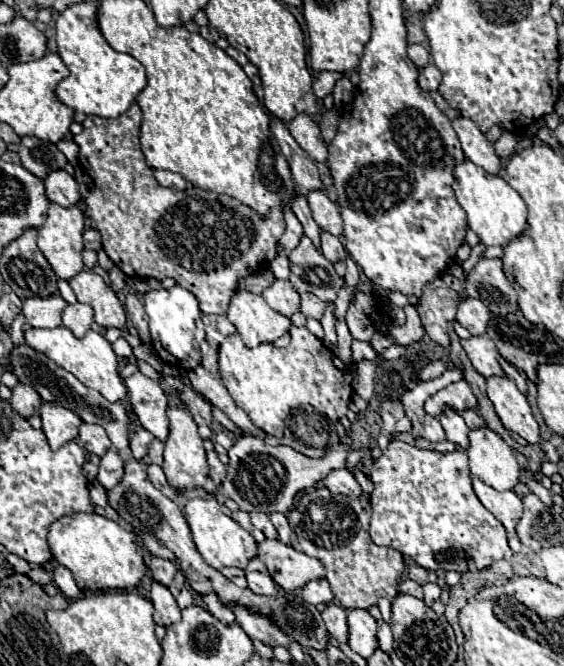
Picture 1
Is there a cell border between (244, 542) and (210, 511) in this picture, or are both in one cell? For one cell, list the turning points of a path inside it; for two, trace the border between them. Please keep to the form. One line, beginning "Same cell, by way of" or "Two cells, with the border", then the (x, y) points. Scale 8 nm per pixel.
Same cell, by way of (247, 538)

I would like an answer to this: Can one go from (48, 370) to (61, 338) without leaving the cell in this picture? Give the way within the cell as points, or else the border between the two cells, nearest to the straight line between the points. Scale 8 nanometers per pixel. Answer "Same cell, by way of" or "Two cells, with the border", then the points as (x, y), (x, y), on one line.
Two cells, with the border (29, 345), (36, 349), (36, 351), (41, 351), (44, 355), (47, 355), (52, 361), (55, 361), (60, 367), (63, 367), (76, 377)

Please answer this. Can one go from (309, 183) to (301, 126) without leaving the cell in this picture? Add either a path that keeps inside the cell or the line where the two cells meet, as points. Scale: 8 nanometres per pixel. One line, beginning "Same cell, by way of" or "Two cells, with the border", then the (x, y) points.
Two cells, with the border (286, 125), (296, 143), (306, 151), (312, 161), (316, 162)

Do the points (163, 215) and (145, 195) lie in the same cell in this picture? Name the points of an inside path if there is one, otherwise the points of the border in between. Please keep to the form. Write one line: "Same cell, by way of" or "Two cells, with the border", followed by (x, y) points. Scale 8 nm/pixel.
Same cell, by way of (161, 212)

